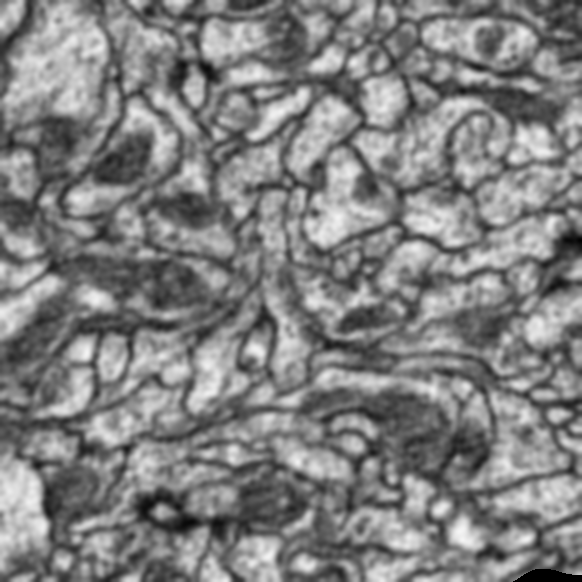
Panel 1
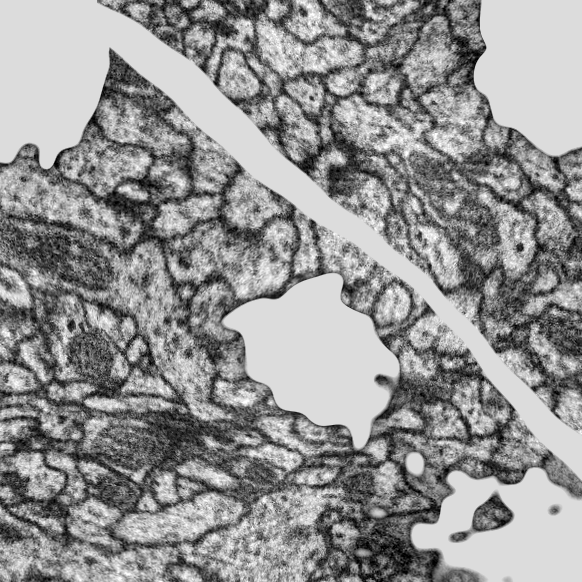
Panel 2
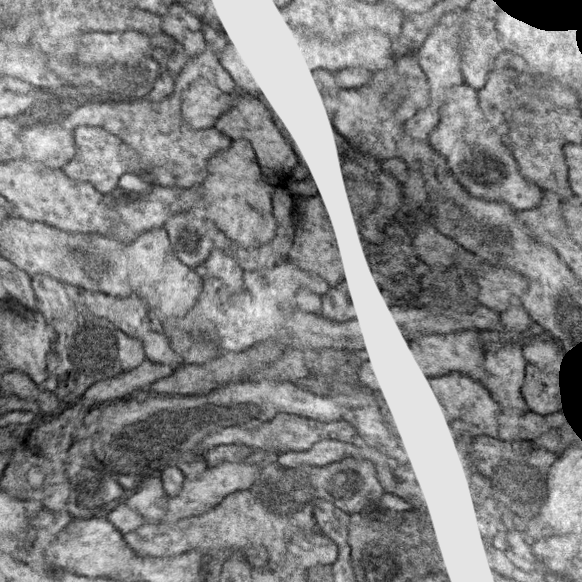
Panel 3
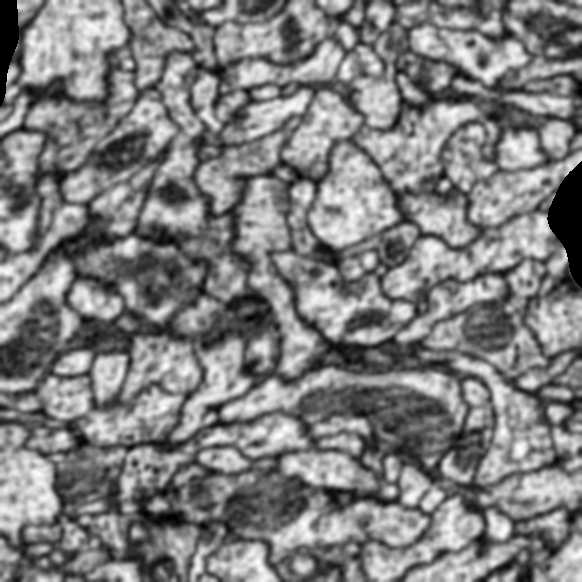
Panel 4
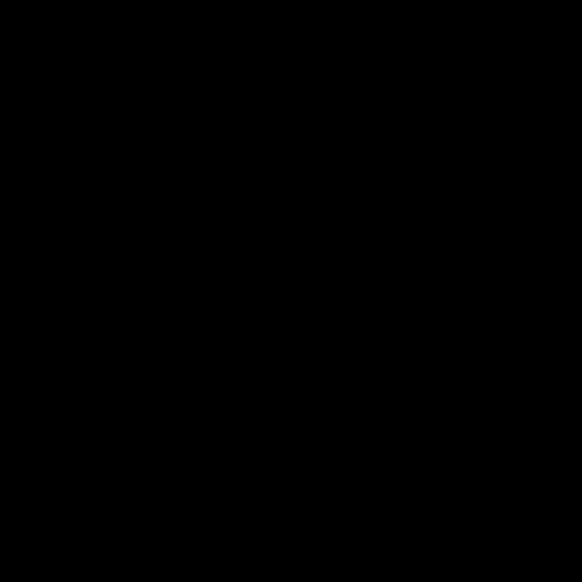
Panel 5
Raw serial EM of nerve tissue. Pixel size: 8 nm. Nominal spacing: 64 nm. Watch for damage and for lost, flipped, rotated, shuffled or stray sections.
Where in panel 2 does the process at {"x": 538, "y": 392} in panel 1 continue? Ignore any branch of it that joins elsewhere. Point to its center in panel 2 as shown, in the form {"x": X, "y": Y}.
{"x": 23, "y": 411}

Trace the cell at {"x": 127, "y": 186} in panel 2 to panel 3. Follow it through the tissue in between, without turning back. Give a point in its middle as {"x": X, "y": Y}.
{"x": 130, "y": 182}

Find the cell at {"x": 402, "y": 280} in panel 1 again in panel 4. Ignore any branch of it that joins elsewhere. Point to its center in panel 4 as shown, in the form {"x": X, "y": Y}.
{"x": 429, "y": 260}

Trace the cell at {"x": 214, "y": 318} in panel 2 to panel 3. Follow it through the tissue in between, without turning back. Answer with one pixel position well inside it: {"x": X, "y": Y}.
{"x": 216, "y": 265}

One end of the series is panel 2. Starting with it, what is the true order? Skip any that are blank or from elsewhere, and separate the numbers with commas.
2, 3, 4, 1

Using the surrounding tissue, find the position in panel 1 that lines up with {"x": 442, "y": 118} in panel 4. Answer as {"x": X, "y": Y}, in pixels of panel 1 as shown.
{"x": 447, "y": 111}

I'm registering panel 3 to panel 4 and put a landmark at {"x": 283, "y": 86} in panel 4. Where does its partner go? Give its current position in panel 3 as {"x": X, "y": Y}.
{"x": 330, "y": 73}

